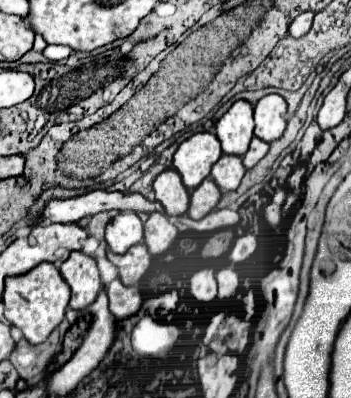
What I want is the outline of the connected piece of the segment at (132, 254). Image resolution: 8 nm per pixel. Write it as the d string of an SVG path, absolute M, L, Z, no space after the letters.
M136 244L132 248L128 248L126 254L114 254L108 252L108 260L118 266L120 270L120 278L124 280L124 284L138 284L142 280L142 276L148 272L150 264L152 264L152 256L146 248L146 244Z

